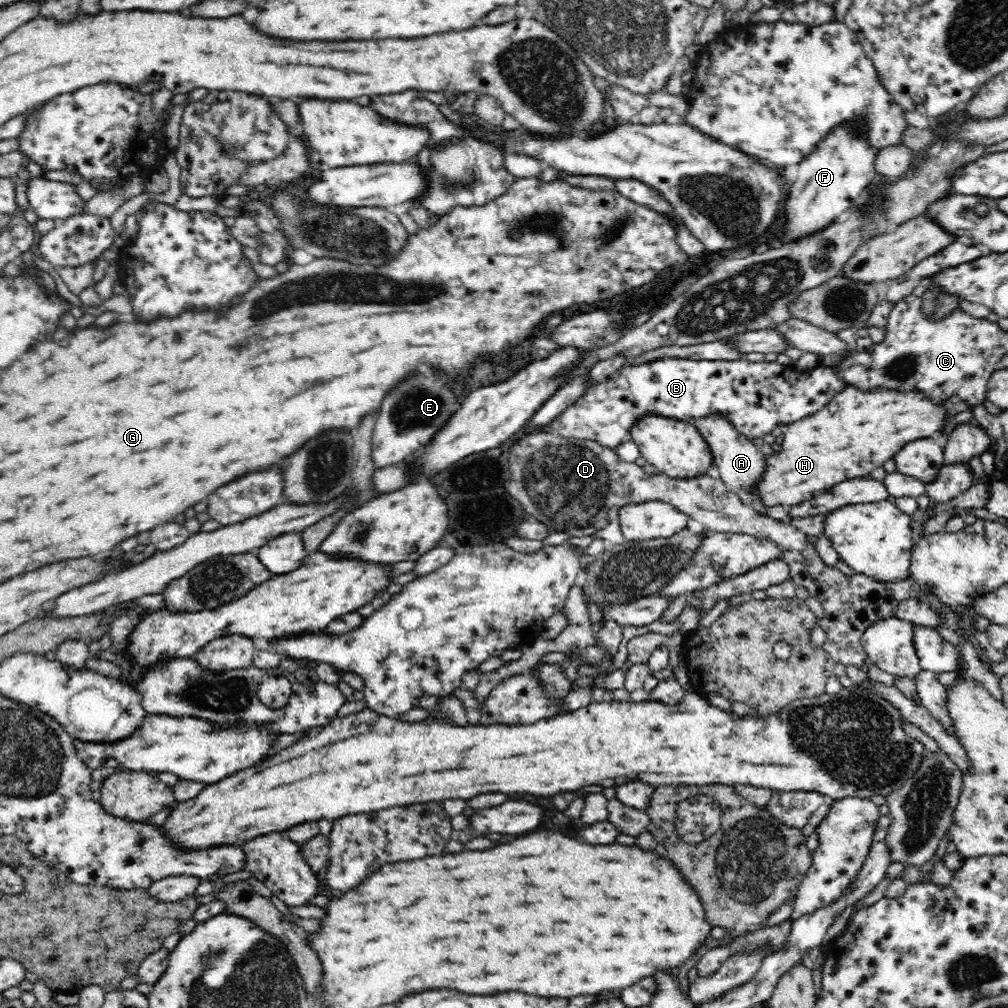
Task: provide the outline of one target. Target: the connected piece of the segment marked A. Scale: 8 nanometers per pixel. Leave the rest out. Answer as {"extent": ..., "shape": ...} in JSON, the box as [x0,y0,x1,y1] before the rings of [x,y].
{"extent":[692,416,766,514],"shape":[[[708,416],[700,420],[693,420],[692,424],[702,434],[706,443],[710,446],[710,451],[714,456],[713,464],[719,470],[719,476],[728,487],[730,492],[736,493],[743,504],[754,508],[759,514],[766,514],[764,502],[755,492],[755,486],[760,482],[765,471],[766,456],[759,450],[746,436],[739,434],[728,418],[724,416]]]}

